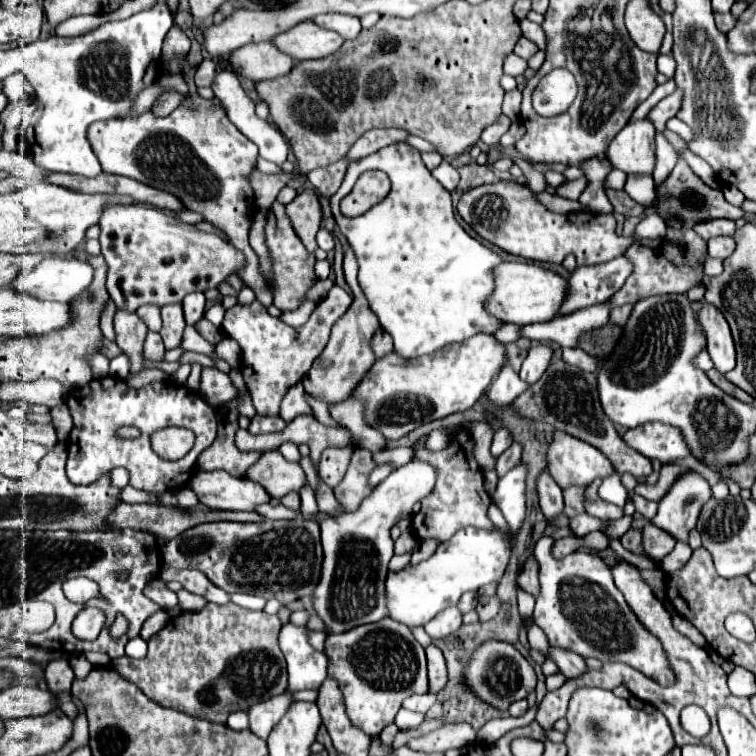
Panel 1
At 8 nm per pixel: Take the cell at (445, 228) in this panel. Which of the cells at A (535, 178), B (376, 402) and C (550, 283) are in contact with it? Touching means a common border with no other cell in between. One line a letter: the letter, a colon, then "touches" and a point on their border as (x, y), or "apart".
A: apart
B: touches (441, 349)
C: touches (492, 293)

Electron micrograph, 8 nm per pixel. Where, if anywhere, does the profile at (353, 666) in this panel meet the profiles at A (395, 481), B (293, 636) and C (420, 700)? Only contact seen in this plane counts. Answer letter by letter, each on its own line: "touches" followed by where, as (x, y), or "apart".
A: touches (357, 626)
B: touches (328, 661)
C: touches (412, 695)

